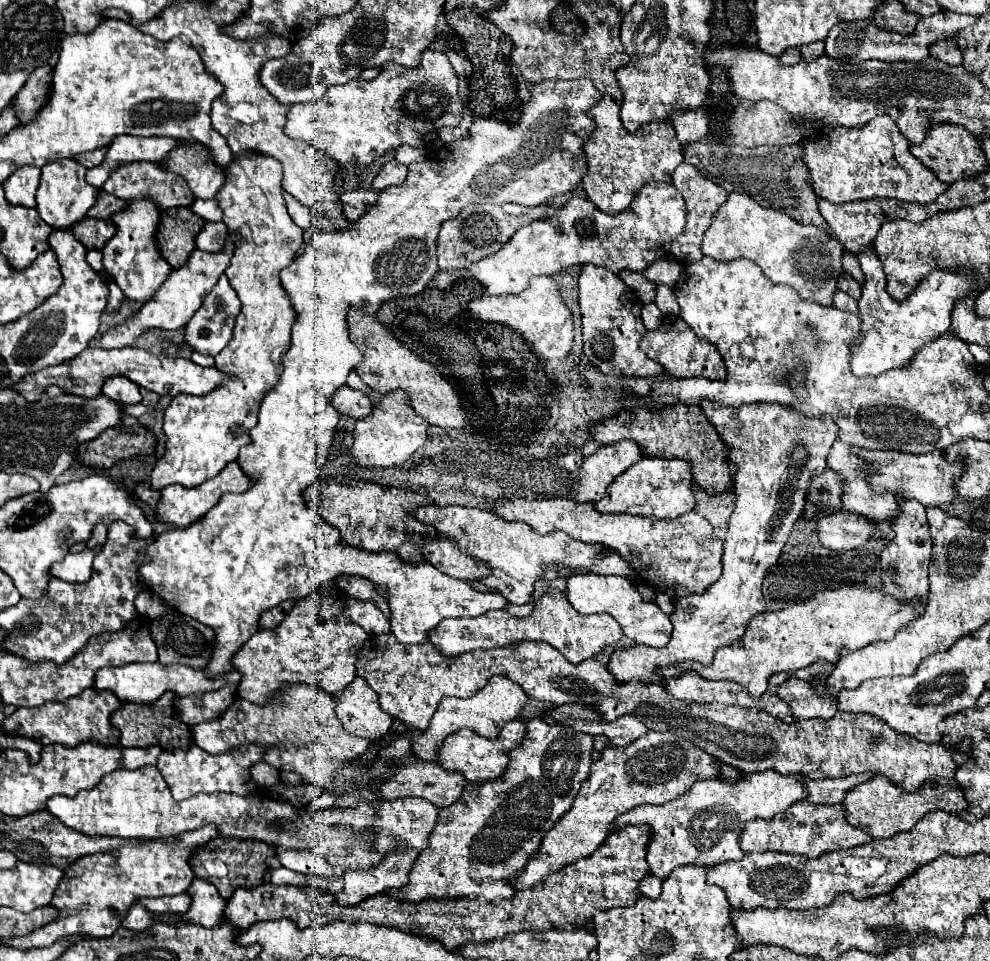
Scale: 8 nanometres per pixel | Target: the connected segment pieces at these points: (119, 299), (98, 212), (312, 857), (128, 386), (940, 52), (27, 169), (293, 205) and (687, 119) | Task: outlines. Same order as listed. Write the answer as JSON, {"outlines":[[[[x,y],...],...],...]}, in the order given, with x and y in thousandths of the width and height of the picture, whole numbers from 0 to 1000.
{"outlines":[[[[99,283],[99,287],[103,289],[103,293],[109,298],[109,302],[111,302],[111,308],[109,308],[109,318],[107,318],[107,327],[113,327],[115,323],[119,323],[121,318],[123,318],[123,314],[125,314],[125,306],[123,306],[123,302],[119,300],[119,296],[115,293],[115,291],[111,291],[105,283]]],[[[101,198],[101,208],[97,208],[97,212],[89,219],[89,225],[99,227],[99,229],[111,229],[117,221],[123,221],[125,216],[127,216],[125,208]]],[[[301,884],[301,887],[281,887],[281,893],[283,893],[283,899],[287,903],[293,903],[297,907],[323,912],[323,914],[331,914],[331,916],[341,914],[339,907],[333,903],[333,899],[327,897],[327,893],[323,893],[319,889],[311,889],[307,884]]],[[[113,391],[113,393],[109,393],[105,398],[103,408],[107,412],[111,412],[113,416],[123,418],[123,420],[139,420],[143,416],[139,402],[133,395],[129,395],[127,391]]],[[[964,41],[951,42],[939,48],[939,57],[961,69],[972,66],[972,55]]],[[[20,173],[16,179],[8,183],[8,187],[2,191],[8,210],[20,212],[20,214],[36,214],[34,202],[40,187],[40,175],[34,173]]],[[[291,202],[291,221],[293,221],[293,227],[305,237],[305,239],[309,239],[311,235],[313,235],[313,219],[311,216],[307,216],[301,208],[295,208],[295,204]]],[[[701,114],[685,117],[685,121],[679,121],[679,127],[683,133],[683,142],[689,150],[697,150],[717,142],[717,129],[713,117],[701,117]]]]}

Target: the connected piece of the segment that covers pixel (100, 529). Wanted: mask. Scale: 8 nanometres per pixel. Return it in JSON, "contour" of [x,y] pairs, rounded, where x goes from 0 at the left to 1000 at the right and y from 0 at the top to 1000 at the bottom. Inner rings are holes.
{"contour":[[[104,545],[97,546],[91,562],[87,565],[88,569],[90,571],[96,571],[97,569],[104,568],[105,564],[108,562],[108,554],[108,547]]]}

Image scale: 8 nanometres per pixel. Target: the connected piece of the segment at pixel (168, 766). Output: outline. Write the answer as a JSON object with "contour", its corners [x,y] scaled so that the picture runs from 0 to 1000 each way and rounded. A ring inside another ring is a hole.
{"contour":[[[194,776],[188,783],[186,780],[164,783],[158,799],[166,807],[177,834],[183,834],[201,825],[240,824],[240,826],[251,826],[251,824],[261,822],[261,818],[253,810],[251,799],[265,791],[265,783],[267,783],[265,776],[246,776],[234,785],[214,787],[214,785],[206,785],[200,776]]]}

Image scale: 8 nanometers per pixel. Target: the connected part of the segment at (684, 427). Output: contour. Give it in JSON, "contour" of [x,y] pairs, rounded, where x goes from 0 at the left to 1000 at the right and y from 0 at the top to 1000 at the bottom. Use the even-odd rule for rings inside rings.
{"contour":[[[683,420],[669,427],[642,427],[632,429],[626,427],[618,437],[604,441],[598,447],[598,454],[604,460],[624,460],[636,456],[646,462],[651,475],[665,475],[665,477],[687,477],[699,483],[701,502],[717,516],[727,516],[739,508],[739,495],[735,487],[735,472],[737,464],[723,452],[723,445],[711,433],[709,425]]]}

